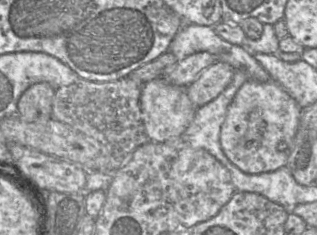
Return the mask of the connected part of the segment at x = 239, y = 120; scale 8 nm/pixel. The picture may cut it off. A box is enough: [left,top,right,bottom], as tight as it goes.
[220,81,301,174]

